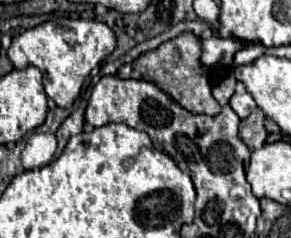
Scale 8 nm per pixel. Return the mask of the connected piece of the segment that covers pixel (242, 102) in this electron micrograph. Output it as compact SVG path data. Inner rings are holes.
M237 82L236 84L234 96L230 98L230 106L232 106L232 110L234 110L240 118L246 118L246 116L256 108L254 98L248 94L245 86L241 82Z

